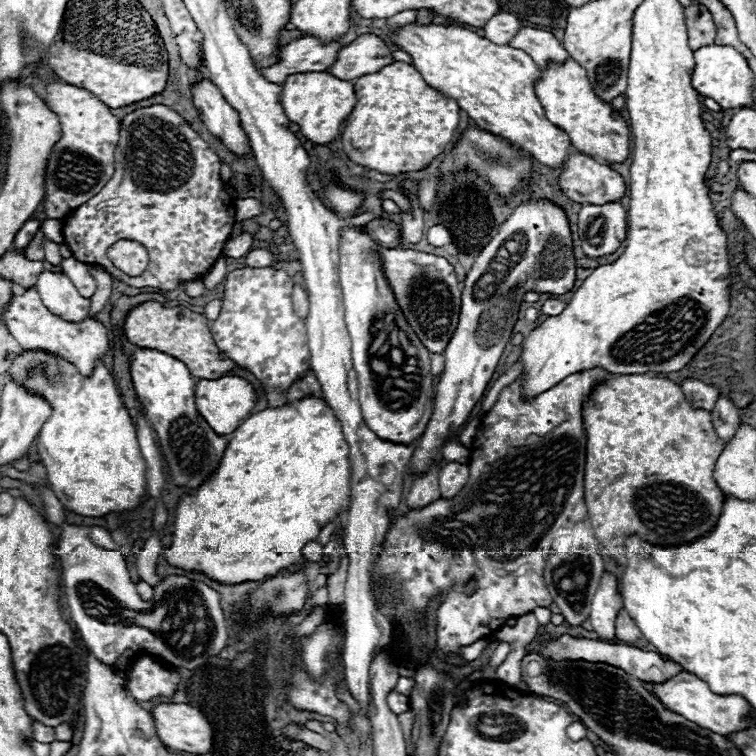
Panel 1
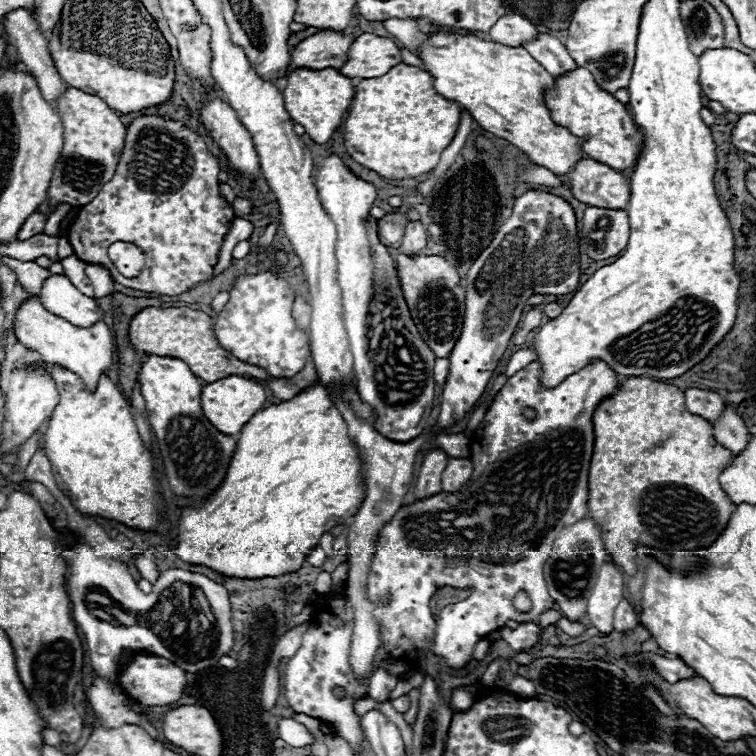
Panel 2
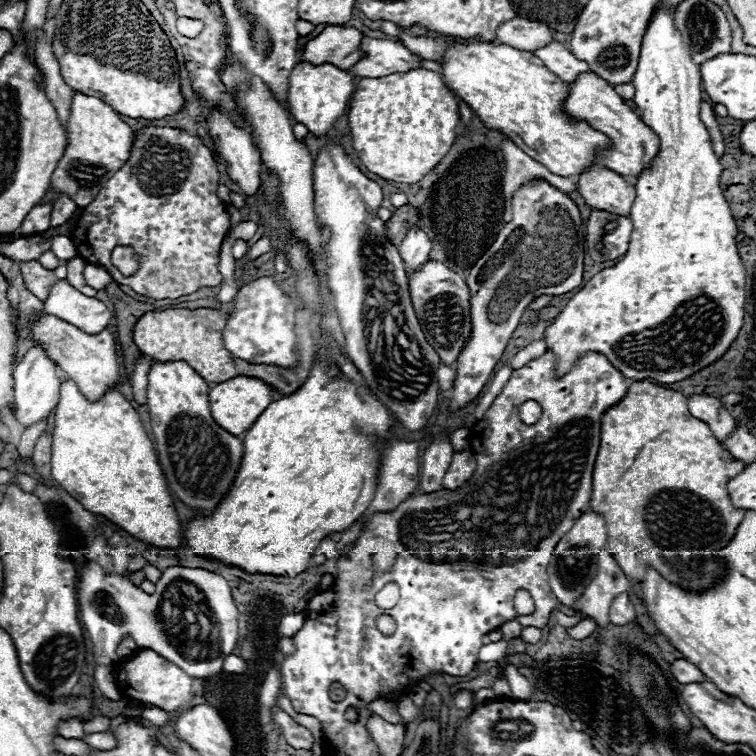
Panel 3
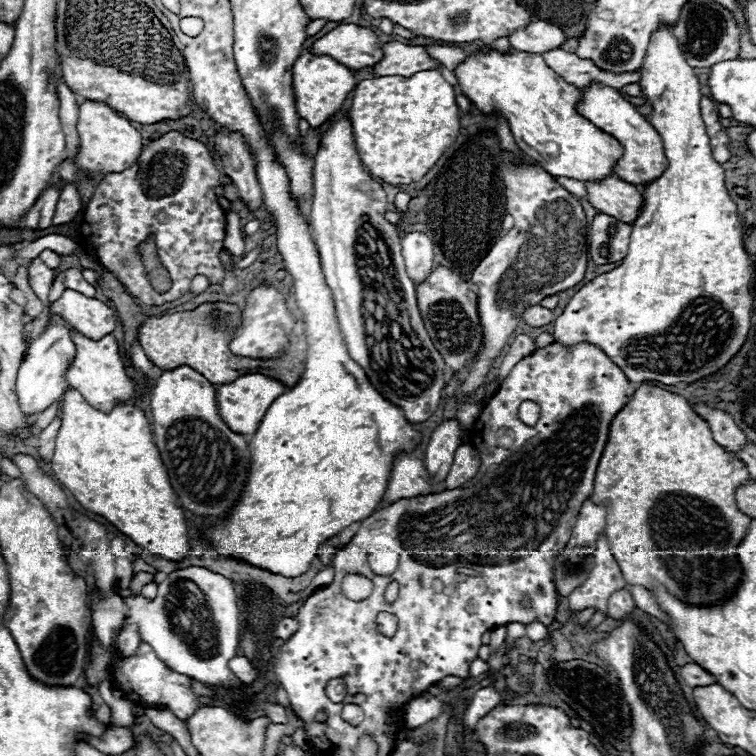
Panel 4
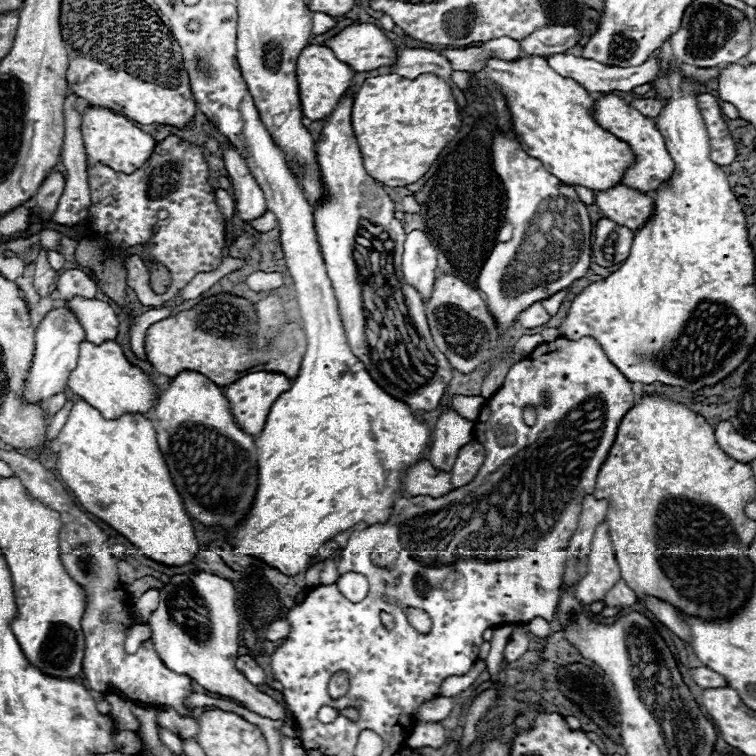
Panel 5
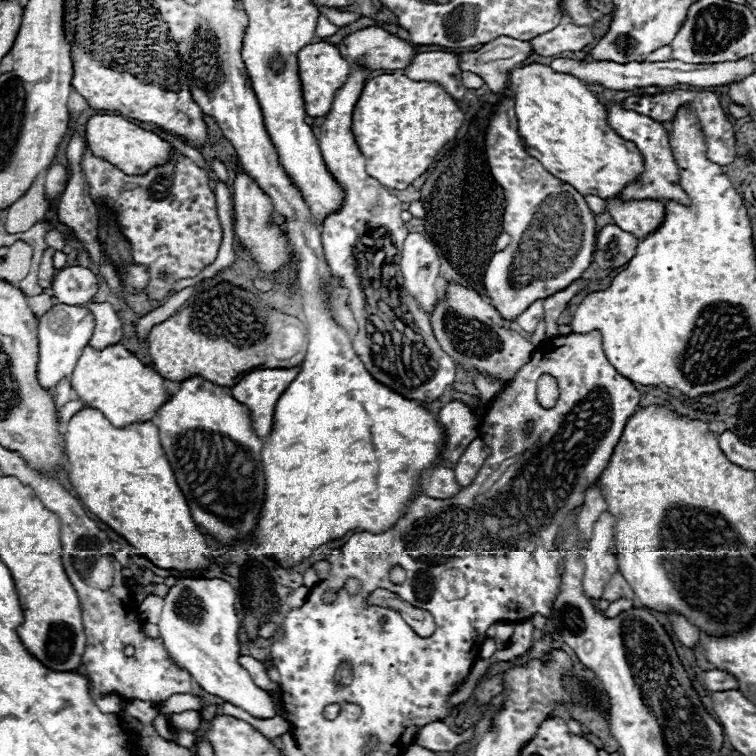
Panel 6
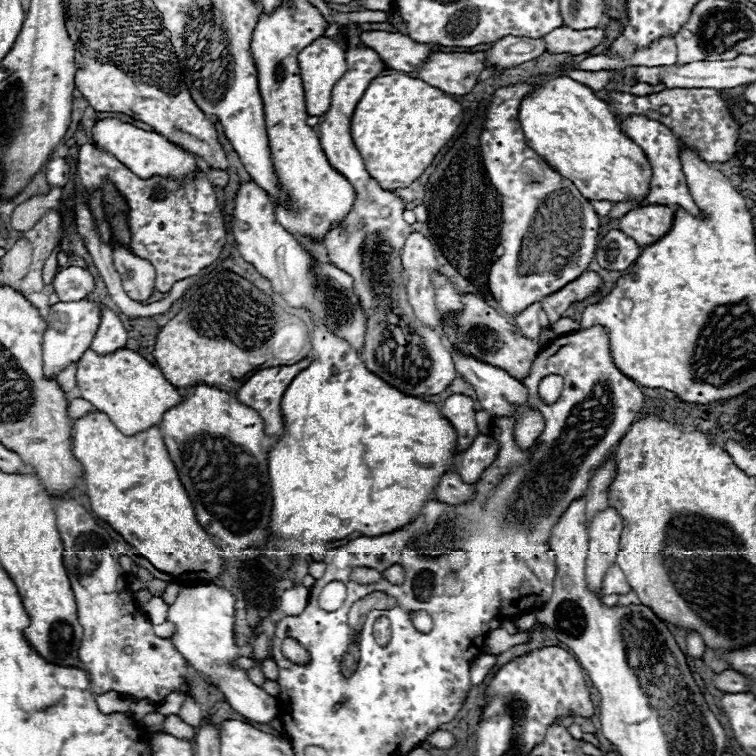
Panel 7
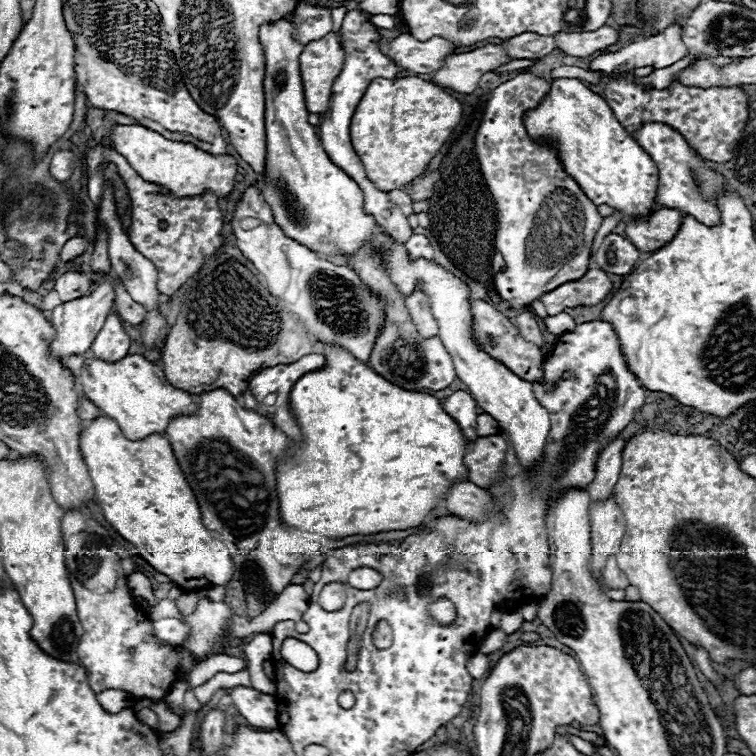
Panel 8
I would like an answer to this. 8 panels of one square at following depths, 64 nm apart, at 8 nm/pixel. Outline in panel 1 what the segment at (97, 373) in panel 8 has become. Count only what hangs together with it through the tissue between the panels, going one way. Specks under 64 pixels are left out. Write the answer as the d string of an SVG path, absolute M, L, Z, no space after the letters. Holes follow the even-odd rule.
M28 288L22 294L12 294L10 302L4 306L2 320L8 332L24 350L48 350L58 352L62 358L76 364L76 368L88 376L94 368L94 362L102 358L108 350L108 330L96 320L82 320L82 322L68 322L56 314L52 314L40 300L36 288Z

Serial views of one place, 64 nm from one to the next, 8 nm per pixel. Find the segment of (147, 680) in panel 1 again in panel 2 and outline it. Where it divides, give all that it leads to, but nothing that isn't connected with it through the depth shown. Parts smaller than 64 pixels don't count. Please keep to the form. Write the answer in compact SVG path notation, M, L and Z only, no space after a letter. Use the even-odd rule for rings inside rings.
M138 654L122 672L120 686L128 696L146 706L172 706L186 686L184 670L166 658Z

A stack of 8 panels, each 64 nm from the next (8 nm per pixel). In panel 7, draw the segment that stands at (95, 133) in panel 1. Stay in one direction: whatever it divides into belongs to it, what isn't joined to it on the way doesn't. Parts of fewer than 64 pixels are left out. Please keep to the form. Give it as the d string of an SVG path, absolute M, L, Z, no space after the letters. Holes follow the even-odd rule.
M118 118L98 120L94 124L94 128L92 128L92 140L94 140L94 146L98 146L100 150L112 154L116 160L120 160L130 172L134 172L140 178L150 178L154 174L160 174L160 176L170 174L170 176L174 176L178 180L184 174L188 174L190 170L198 170L194 158L188 156L186 152L182 152L172 142L168 142L164 136L160 136L156 132L136 128L134 124L122 122Z

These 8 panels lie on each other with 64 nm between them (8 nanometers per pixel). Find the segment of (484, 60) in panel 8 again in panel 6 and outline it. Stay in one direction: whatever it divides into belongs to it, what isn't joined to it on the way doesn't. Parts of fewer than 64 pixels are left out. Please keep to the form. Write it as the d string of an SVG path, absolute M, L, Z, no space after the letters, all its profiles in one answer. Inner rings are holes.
M418 52L414 54L408 68L404 68L404 74L410 80L436 80L446 88L446 92L456 98L464 100L466 88L460 84L460 68L458 58L448 52Z

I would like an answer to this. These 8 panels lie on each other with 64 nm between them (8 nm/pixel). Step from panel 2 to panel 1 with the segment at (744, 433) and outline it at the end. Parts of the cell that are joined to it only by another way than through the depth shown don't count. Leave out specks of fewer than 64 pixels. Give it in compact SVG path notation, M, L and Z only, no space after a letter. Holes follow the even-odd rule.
M724 394L718 396L714 408L712 408L712 422L714 422L714 430L722 440L728 440L730 436L734 436L734 430L738 428L738 414L736 414L736 406L732 404L732 400L728 400Z

